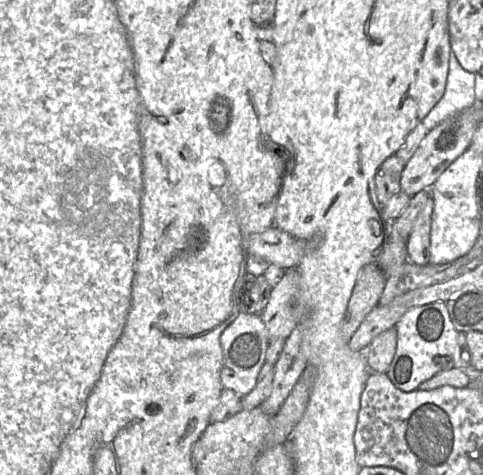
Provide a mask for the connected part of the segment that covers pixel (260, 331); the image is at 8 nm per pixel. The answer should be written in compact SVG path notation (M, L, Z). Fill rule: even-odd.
M239 311L222 332L220 342L223 350L223 366L220 373L222 386L233 390L239 396L245 396L256 385L269 345L269 334L261 315Z

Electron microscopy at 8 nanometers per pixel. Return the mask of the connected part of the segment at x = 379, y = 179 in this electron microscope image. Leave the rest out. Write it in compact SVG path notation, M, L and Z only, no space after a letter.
M396 154L380 165L375 176L376 195L381 205L401 190L400 179L406 163Z

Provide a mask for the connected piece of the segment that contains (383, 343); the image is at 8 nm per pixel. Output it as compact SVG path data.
M390 328L374 338L366 350L368 368L373 373L386 374L397 348L397 331Z

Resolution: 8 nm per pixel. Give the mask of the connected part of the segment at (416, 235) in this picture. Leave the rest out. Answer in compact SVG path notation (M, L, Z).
M432 195L414 222L407 241L409 260L417 265L427 265L430 262L430 234L434 201Z

